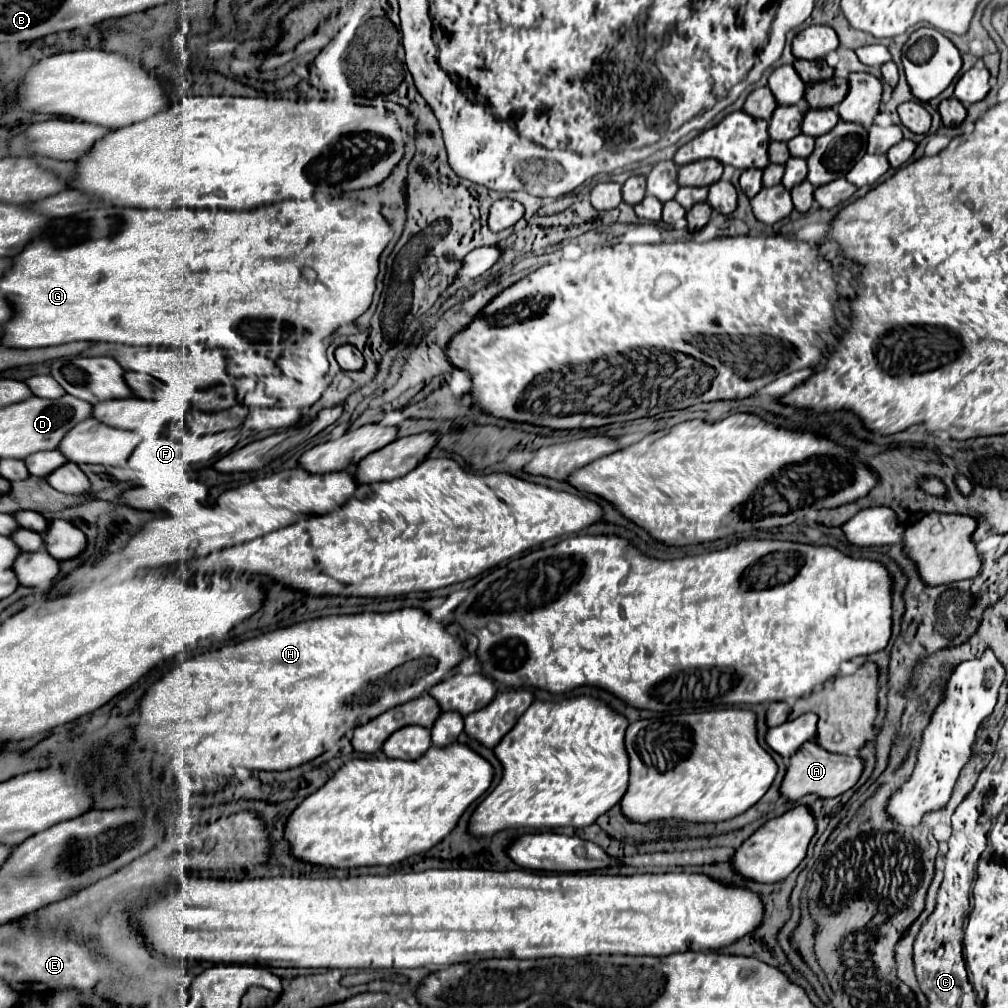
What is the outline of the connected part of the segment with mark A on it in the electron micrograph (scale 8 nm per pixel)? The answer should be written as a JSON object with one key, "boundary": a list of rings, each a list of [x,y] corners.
{"boundary":[[[805,743],[805,745],[801,745],[801,749],[793,757],[789,757],[787,771],[781,781],[779,793],[787,801],[797,801],[805,795],[817,795],[819,799],[831,799],[831,797],[837,797],[843,791],[851,789],[857,783],[861,769],[863,769],[863,761],[859,757],[829,753],[821,747],[817,747],[815,743]]]}

